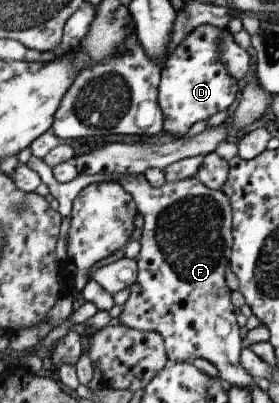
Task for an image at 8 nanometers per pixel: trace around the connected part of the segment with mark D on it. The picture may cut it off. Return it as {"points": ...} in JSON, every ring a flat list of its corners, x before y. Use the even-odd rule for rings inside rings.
{"points":[[211,24,197,25,164,62,157,97,163,112,163,130,174,139,184,138,196,122,228,110,238,96,238,81,228,74,226,64,220,60,220,34,222,29]]}

